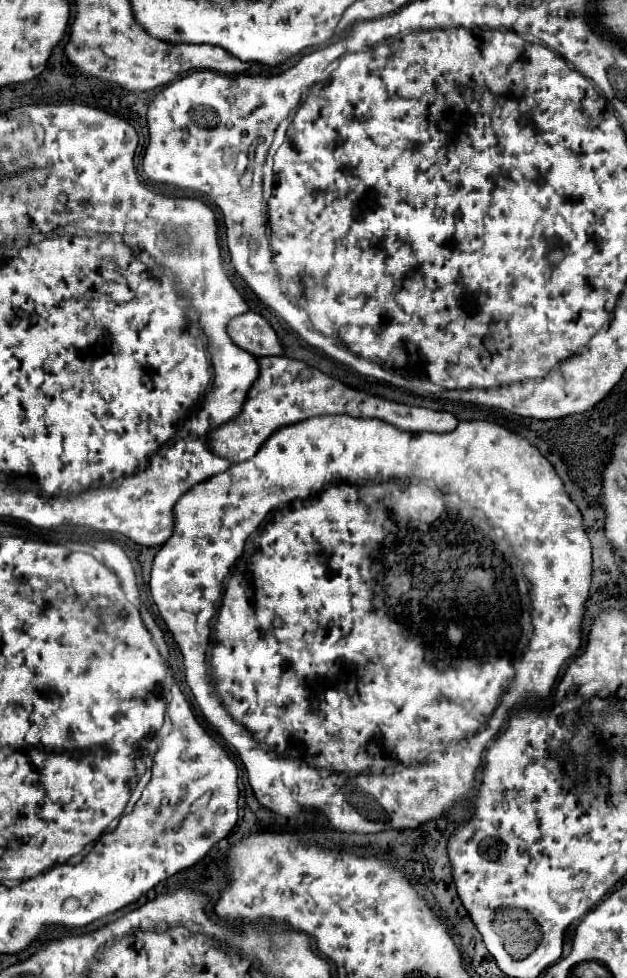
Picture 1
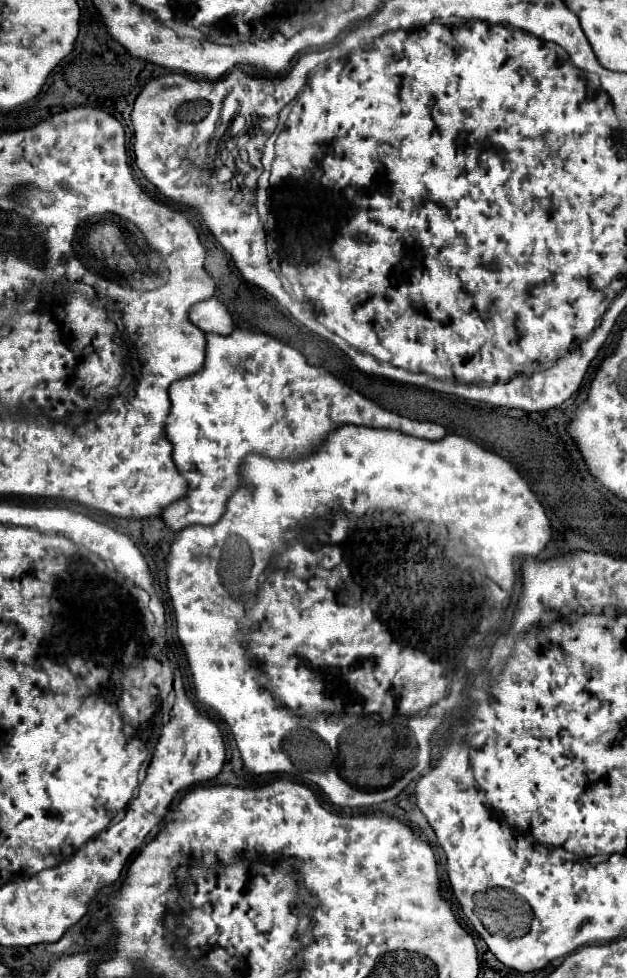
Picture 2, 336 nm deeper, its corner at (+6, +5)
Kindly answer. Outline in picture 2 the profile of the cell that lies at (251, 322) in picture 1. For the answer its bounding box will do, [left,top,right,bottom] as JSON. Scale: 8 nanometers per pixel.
[189,297,235,335]

